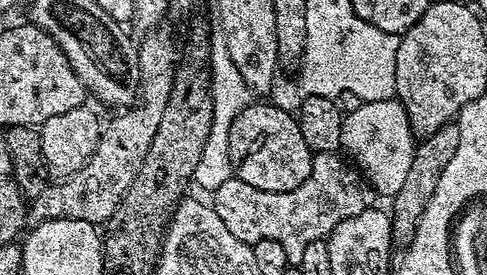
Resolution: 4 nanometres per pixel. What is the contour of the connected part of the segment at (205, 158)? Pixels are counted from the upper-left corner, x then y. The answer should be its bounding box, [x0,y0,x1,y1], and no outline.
[194,45,250,193]

